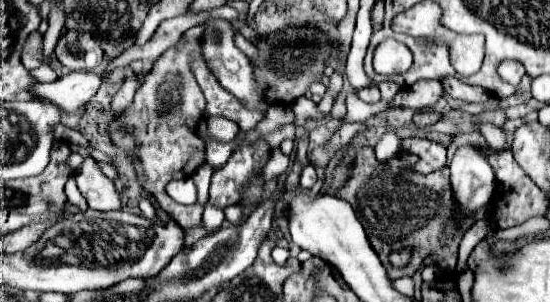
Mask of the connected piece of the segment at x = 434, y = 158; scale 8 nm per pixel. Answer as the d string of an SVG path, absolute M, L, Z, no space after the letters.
M402 139L400 143L402 151L412 151L414 155L420 157L420 161L416 165L410 165L409 169L421 174L441 169L446 165L446 147L442 143L430 141L430 139Z

